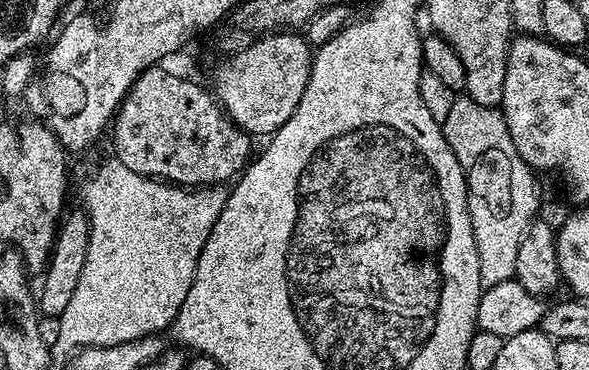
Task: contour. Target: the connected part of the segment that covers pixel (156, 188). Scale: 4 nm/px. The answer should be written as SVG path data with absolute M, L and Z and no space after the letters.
M110 159L94 173L94 178L86 185L86 205L84 211L90 217L90 238L88 239L88 259L84 259L84 271L80 271L80 283L76 283L76 291L68 307L64 307L60 321L60 339L56 346L57 352L69 354L71 351L87 349L90 345L119 345L132 339L140 339L157 334L158 329L169 330L174 324L176 315L184 303L184 295L188 295L188 287L192 287L192 279L196 275L196 263L200 259L200 251L216 223L220 219L220 211L224 211L228 193L222 185L207 185L202 188L186 188L160 181L156 177L145 177L128 167L121 165L117 159Z

